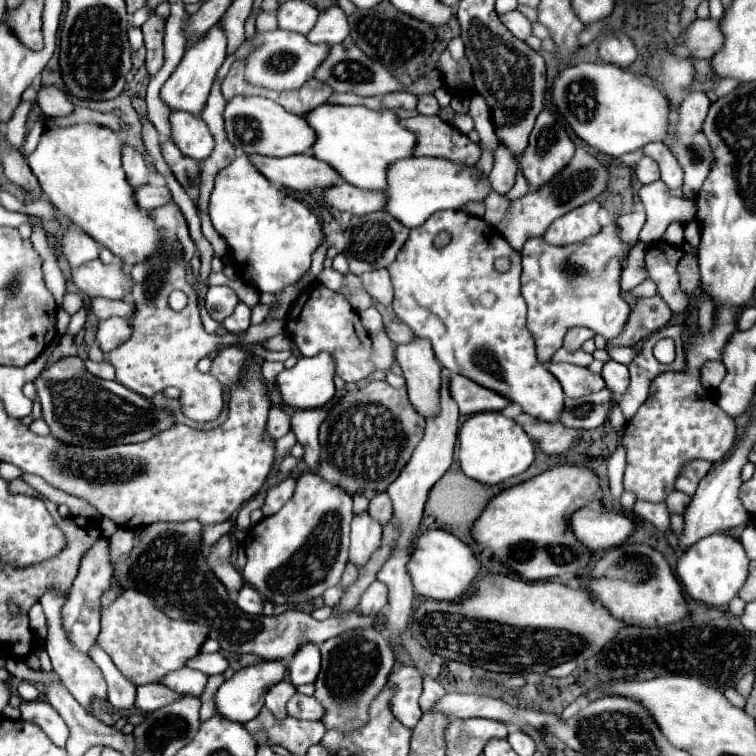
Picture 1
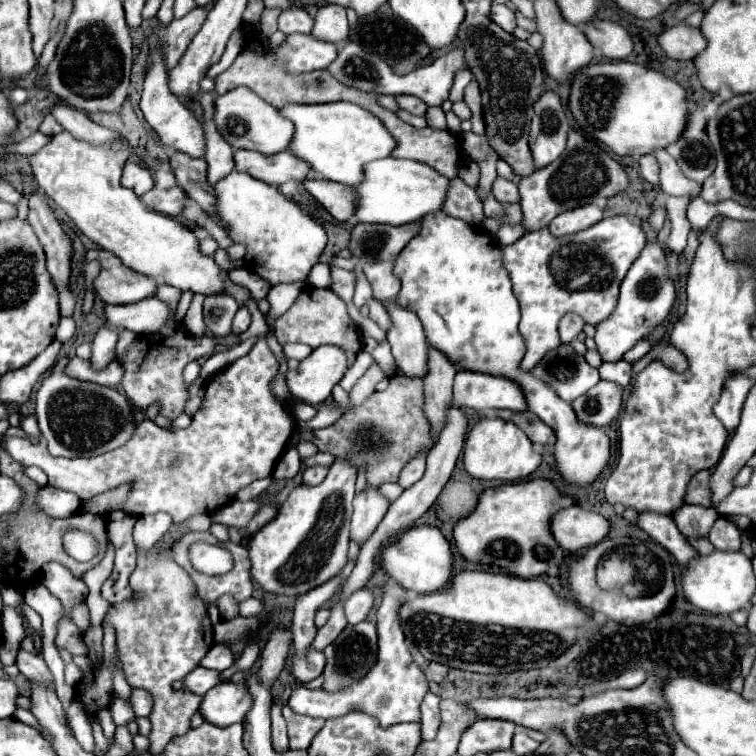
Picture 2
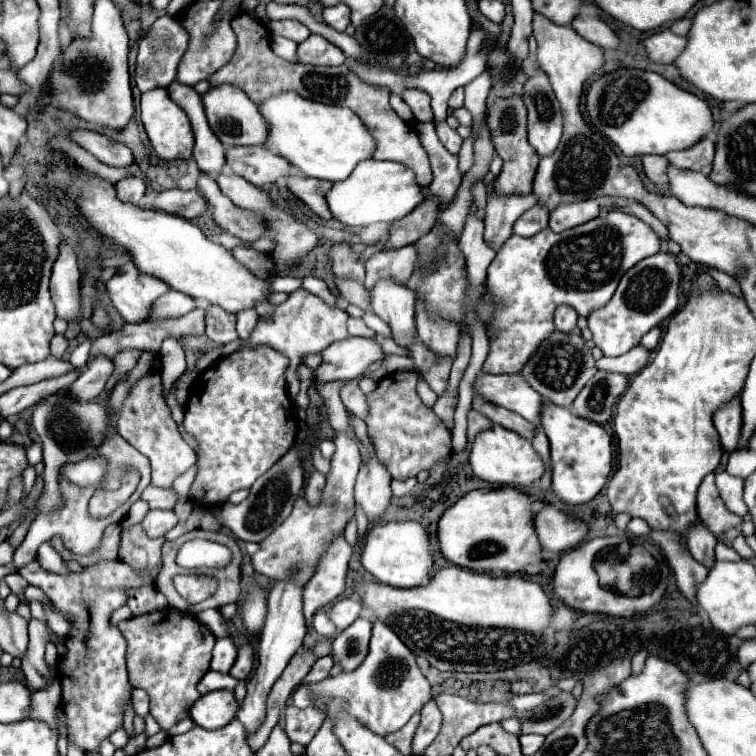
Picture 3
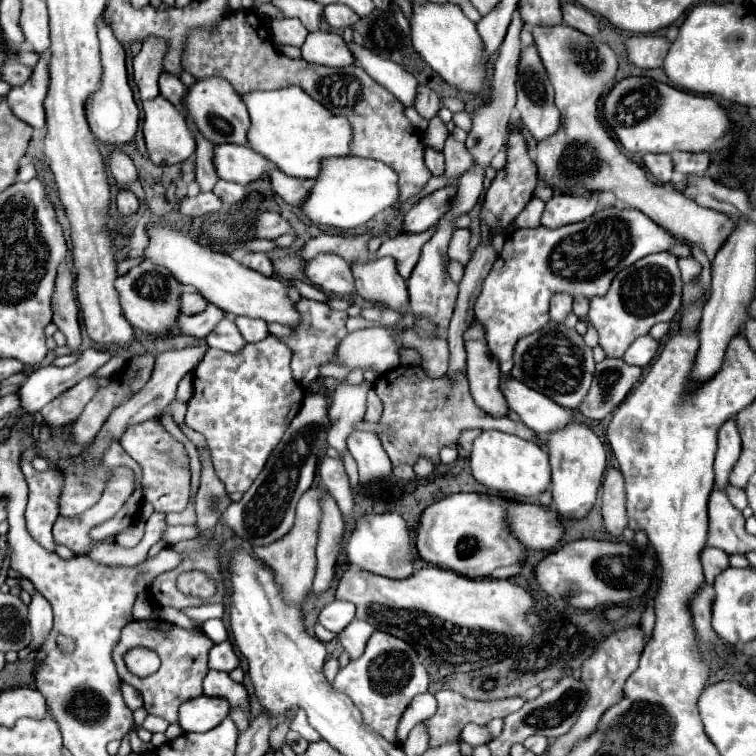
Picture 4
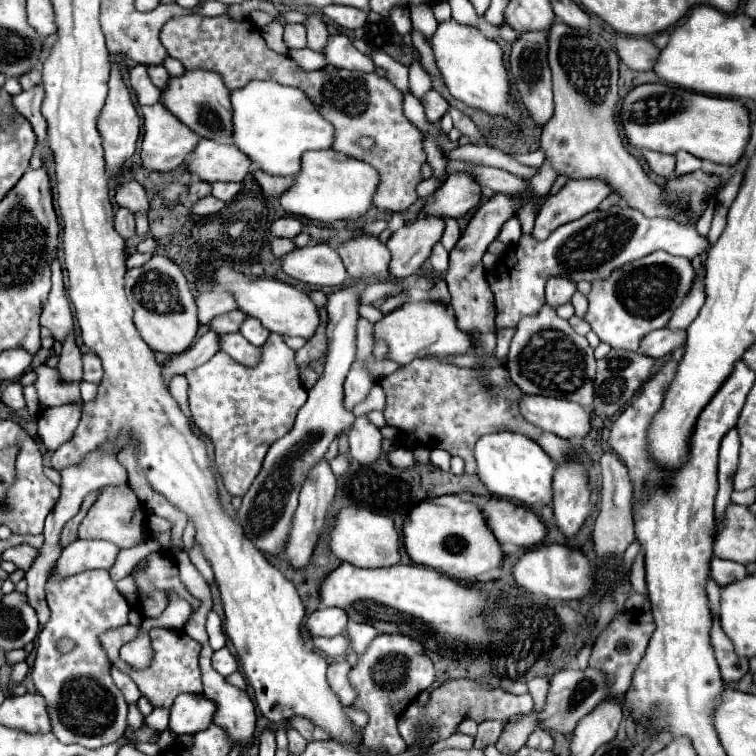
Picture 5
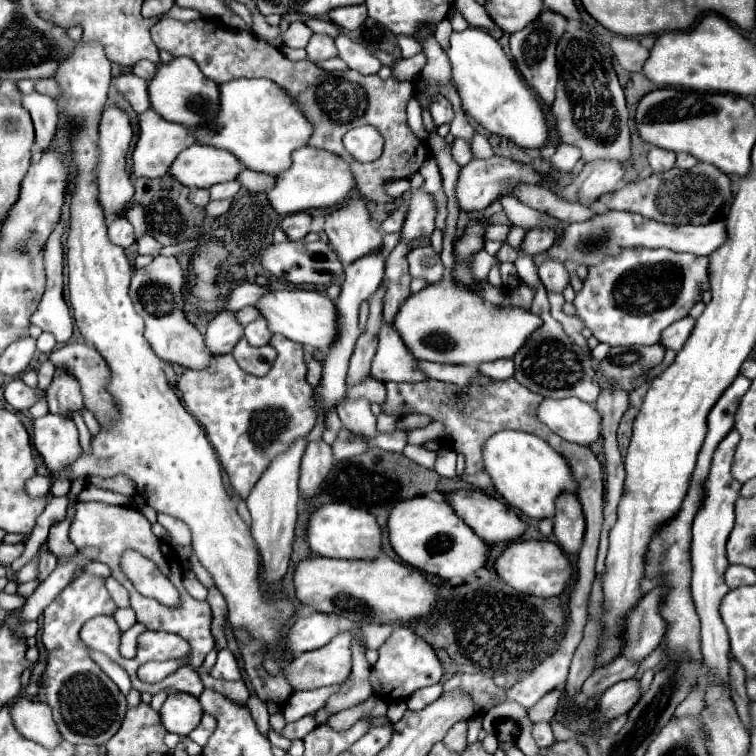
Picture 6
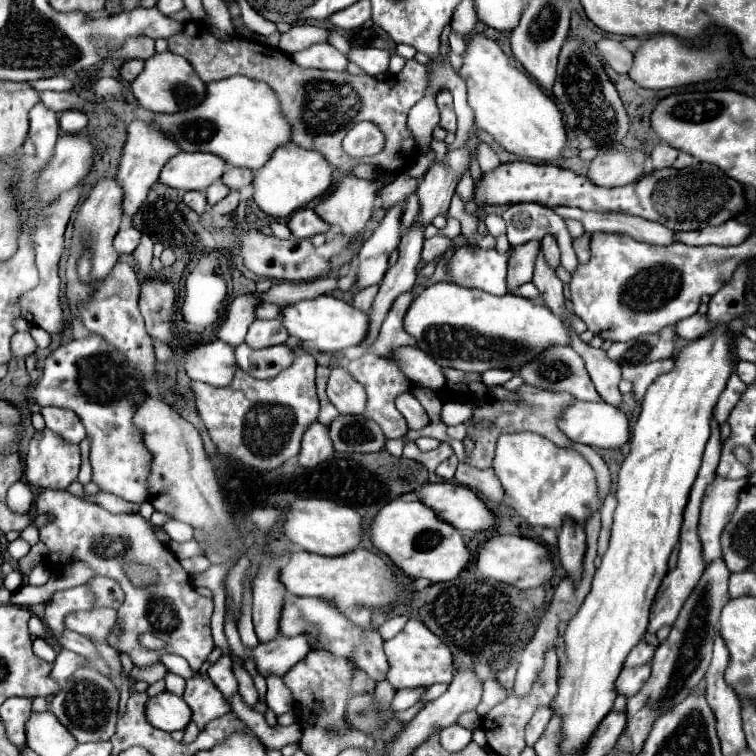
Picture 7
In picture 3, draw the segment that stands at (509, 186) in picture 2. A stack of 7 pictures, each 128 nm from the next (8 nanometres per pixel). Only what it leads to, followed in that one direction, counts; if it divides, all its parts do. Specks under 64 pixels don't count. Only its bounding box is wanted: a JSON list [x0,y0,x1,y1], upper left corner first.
[484,196,536,250]

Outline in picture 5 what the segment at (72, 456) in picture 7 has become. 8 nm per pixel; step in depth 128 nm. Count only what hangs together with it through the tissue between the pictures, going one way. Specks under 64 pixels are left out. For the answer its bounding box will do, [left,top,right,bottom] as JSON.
[38,404,82,452]

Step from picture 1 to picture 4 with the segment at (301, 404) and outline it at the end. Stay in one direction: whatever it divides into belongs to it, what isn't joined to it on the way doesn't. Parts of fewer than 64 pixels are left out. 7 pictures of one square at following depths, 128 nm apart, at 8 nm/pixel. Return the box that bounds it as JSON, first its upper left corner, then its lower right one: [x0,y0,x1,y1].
[334,314,424,374]

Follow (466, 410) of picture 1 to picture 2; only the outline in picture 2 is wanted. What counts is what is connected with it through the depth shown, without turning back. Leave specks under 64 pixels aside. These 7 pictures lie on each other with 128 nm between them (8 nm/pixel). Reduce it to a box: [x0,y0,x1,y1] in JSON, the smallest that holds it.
[454,370,528,412]

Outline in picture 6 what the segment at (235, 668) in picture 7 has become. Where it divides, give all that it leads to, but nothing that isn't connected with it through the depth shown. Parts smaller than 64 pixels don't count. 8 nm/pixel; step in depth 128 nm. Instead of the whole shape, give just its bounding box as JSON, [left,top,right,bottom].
[248,692,270,736]

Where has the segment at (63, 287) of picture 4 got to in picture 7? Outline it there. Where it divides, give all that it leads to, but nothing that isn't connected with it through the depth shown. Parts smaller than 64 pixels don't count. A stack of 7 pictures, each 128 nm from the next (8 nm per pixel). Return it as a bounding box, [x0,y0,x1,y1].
[42,406,86,444]

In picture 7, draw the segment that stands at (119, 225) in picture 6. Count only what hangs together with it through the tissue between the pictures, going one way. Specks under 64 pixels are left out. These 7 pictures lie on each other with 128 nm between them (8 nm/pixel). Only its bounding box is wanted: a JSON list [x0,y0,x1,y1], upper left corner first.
[114,226,142,254]

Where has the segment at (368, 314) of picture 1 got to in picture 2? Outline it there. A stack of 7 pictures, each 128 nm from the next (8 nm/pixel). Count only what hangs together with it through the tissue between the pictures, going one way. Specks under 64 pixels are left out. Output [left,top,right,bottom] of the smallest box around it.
[372,341,398,378]

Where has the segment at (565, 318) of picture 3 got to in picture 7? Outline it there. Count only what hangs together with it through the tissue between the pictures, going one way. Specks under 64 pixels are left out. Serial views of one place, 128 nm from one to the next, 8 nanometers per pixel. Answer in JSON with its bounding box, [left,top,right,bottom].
[542,234,560,268]

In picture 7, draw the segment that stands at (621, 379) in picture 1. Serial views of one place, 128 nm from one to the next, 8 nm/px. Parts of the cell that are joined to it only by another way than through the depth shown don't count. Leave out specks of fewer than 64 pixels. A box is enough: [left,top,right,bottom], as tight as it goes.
[676,314,714,340]

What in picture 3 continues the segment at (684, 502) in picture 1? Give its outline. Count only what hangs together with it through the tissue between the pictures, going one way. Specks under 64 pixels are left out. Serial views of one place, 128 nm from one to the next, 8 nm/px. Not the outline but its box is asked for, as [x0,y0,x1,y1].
[688,522,716,570]

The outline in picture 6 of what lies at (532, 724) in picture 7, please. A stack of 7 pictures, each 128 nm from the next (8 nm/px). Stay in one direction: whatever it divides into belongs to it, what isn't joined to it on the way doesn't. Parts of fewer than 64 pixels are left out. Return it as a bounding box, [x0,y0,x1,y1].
[532,722,554,748]

